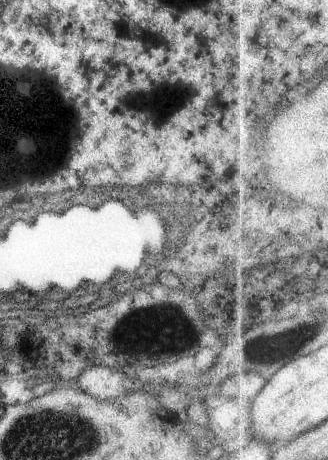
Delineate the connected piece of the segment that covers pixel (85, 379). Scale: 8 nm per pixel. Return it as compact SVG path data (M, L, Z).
M92 366L80 374L76 384L90 396L100 400L112 400L124 394L146 391L138 377L130 379L120 370L105 366Z

